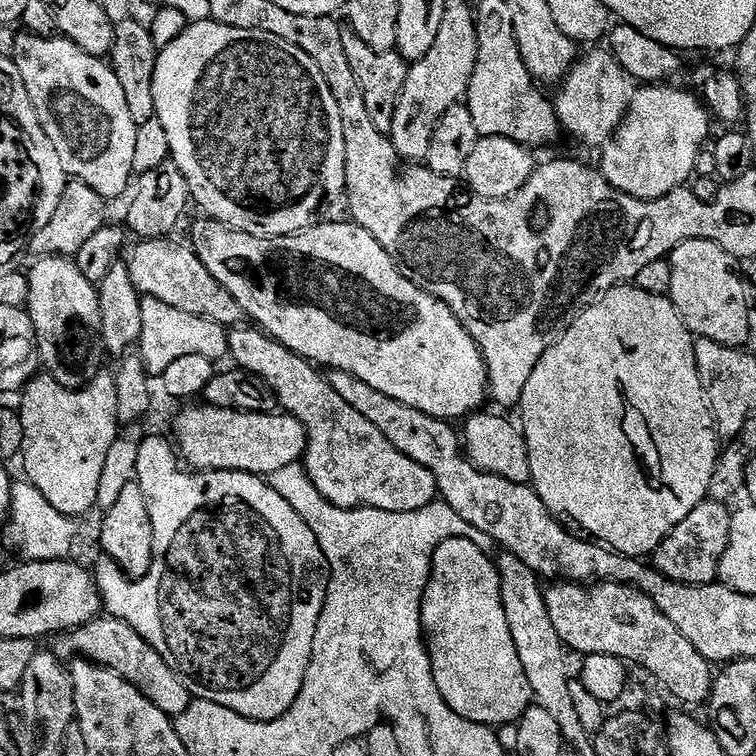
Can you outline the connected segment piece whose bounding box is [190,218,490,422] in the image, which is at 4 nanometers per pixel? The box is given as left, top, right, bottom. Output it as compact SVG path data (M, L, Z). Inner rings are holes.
M200 218L200 221L192 228L192 241L190 247L196 256L214 274L214 278L220 285L230 292L230 298L242 306L245 317L253 325L259 326L267 332L272 339L277 340L282 346L286 346L294 354L298 354L317 366L323 366L331 370L337 368L346 374L354 374L354 378L362 378L366 386L374 386L374 390L386 394L386 398L394 398L406 406L414 406L414 410L422 410L422 414L430 414L439 420L456 422L456 419L467 418L471 414L481 411L485 407L484 399L489 399L488 391L488 367L480 353L480 347L470 338L470 334L458 322L456 315L438 298L434 298L426 290L414 286L404 277L399 266L386 254L386 250L361 224L347 222L348 224L323 224L307 228L304 232L297 232L295 236L251 236L245 232L235 232L233 228L226 227L222 222L211 218Z

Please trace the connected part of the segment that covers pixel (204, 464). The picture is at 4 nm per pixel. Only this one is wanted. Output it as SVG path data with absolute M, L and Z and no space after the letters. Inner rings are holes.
M188 408L176 420L175 447L192 470L234 470L270 477L282 466L299 464L308 448L308 435L300 422L287 414L239 412L233 408Z

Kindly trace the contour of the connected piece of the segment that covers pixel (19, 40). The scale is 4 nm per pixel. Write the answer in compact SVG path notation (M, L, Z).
M31 34L17 35L11 59L22 74L22 82L26 82L26 94L34 102L46 138L58 150L65 173L98 190L108 202L124 191L127 193L134 180L132 167L138 125L130 118L126 94L111 63L86 54L86 50L69 40Z

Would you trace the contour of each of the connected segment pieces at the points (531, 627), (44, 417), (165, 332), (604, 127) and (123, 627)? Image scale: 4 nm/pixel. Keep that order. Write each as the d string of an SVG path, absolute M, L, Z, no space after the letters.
M501 551L499 555L495 557L495 562L500 575L502 602L506 606L506 618L510 622L510 635L514 638L518 659L521 660L522 670L526 670L526 678L530 681L535 707L547 710L557 720L558 730L562 730L565 741L571 747L573 744L580 752L587 748L589 751L589 733L584 731L582 721L574 710L574 701L570 699L570 682L573 677L568 673L569 653L558 638L558 630L554 630L554 622L550 622L550 610L546 610L541 577L534 570L530 570L530 566L522 562L522 558L506 551Z
M101 370L85 388L67 388L54 382L47 374L37 375L28 381L19 397L18 411L22 418L24 431L24 472L26 480L42 492L46 502L54 506L54 510L73 518L81 518L88 511L96 508L98 498L98 482L102 478L102 465L106 462L106 454L110 446L114 446L118 435L116 419L115 388L116 377L111 371Z
M153 296L143 297L140 305L142 334L138 355L144 360L149 377L160 377L166 366L170 366L170 362L175 362L186 354L202 354L202 358L210 358L214 362L220 362L220 359L228 356L228 332L225 325L186 314L182 310L174 310L174 306L166 306L166 302L158 302L158 298Z
M596 46L579 57L572 69L568 72L566 79L559 85L560 93L554 96L554 107L556 117L560 120L560 127L565 133L568 132L576 140L581 140L584 144L597 144L603 146L612 139L612 135L618 130L618 126L624 120L624 115L628 112L628 103L632 101L634 91L633 81L630 79L624 68L616 61L611 51L603 47Z
M97 618L71 632L59 633L54 643L54 651L61 660L68 662L73 658L83 658L114 670L114 674L126 678L126 682L130 682L143 696L150 698L150 702L154 702L154 706L158 706L158 710L162 710L167 716L180 716L194 699L186 690L182 678L178 678L178 674L170 670L162 654L158 654L158 650L154 650L154 646L150 646L150 642L146 642L146 638L142 638L142 634L138 634L138 630L134 630L134 626L126 622Z

